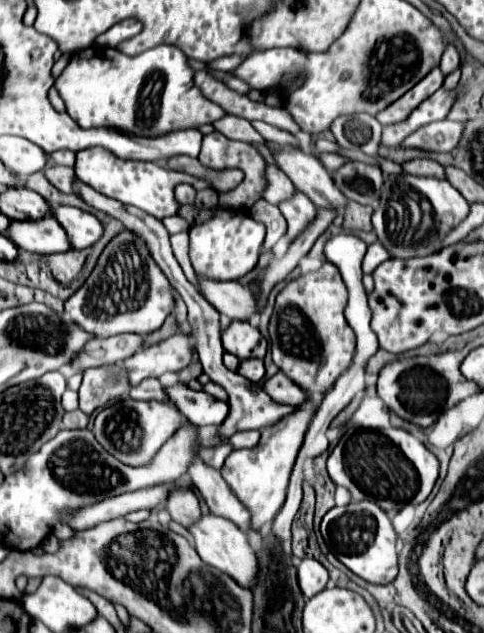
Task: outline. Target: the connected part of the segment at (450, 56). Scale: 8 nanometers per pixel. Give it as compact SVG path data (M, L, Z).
M448 44L448 46L446 46L446 52L444 52L444 56L442 56L442 62L440 62L440 70L442 70L444 76L448 76L448 74L454 72L458 66L460 66L458 52L456 52L456 48L454 48L452 44Z

